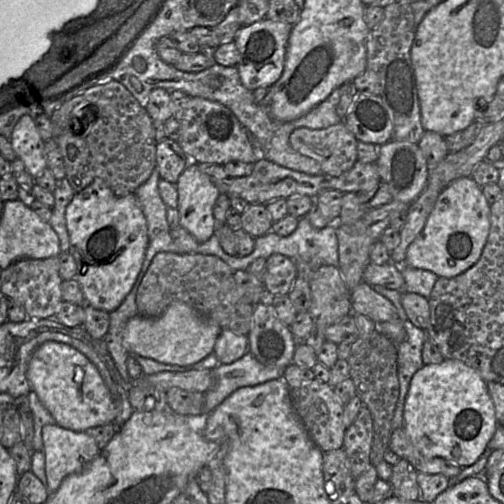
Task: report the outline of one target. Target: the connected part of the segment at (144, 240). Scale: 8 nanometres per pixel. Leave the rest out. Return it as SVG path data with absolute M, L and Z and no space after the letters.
M95 178L90 185L75 193L68 204L66 227L70 238L69 252L77 265L75 279L82 289L85 305L108 313L112 312L123 302L133 288L148 245L147 222L136 196L134 194L117 196L102 179Z

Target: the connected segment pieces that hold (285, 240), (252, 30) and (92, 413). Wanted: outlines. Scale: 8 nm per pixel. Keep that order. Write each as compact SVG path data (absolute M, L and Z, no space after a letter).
M307 216L299 219L296 230L289 236L280 236L272 229L269 233L255 238L255 248L247 256L231 256L226 253L220 245L217 234L212 235L206 242L200 243L197 253L205 255L215 255L225 261L233 271L247 270L251 263L259 258L268 258L272 254L282 254L294 260L304 260L305 262L320 262L323 265L339 267L338 238L336 235L336 224L330 224L322 229L314 228Z
M268 18L251 25L242 26L234 43L239 51L237 69L244 87L255 91L260 87L272 87L280 79L284 70L287 45L292 27L291 24L273 21Z
M55 341L39 345L32 354L26 372L31 390L49 411L56 424L72 431L114 423L117 409L97 367L74 347Z

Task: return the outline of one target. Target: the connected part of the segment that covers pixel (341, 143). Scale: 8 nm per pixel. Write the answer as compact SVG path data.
M344 121L325 129L298 128L289 136L291 147L316 160L323 174L339 176L357 161L357 143Z

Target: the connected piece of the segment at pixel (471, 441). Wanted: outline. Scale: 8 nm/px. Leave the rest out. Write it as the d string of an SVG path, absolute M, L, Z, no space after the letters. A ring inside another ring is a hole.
M460 360L424 365L413 375L403 410L403 428L426 458L440 457L460 467L473 465L495 434L498 421L486 382Z

